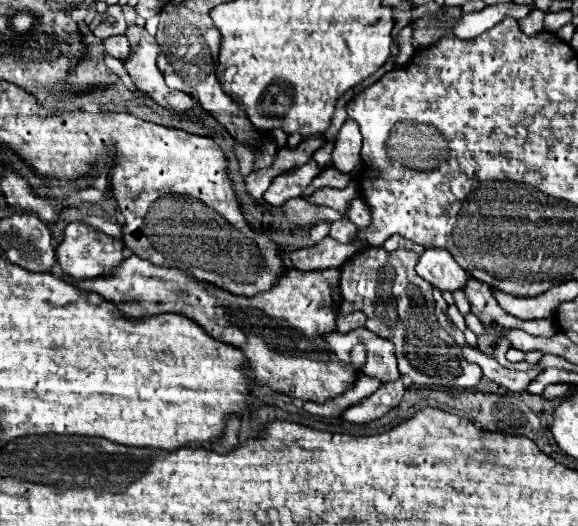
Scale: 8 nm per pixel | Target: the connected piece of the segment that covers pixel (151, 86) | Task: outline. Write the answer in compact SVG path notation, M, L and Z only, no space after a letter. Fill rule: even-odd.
M139 26L127 28L125 36L131 44L131 54L125 60L125 68L135 86L141 92L149 94L151 100L165 110L185 114L187 110L195 108L195 100L191 96L183 92L171 92L163 82L163 74L155 64L159 56L159 44L155 42L155 38L145 28Z

